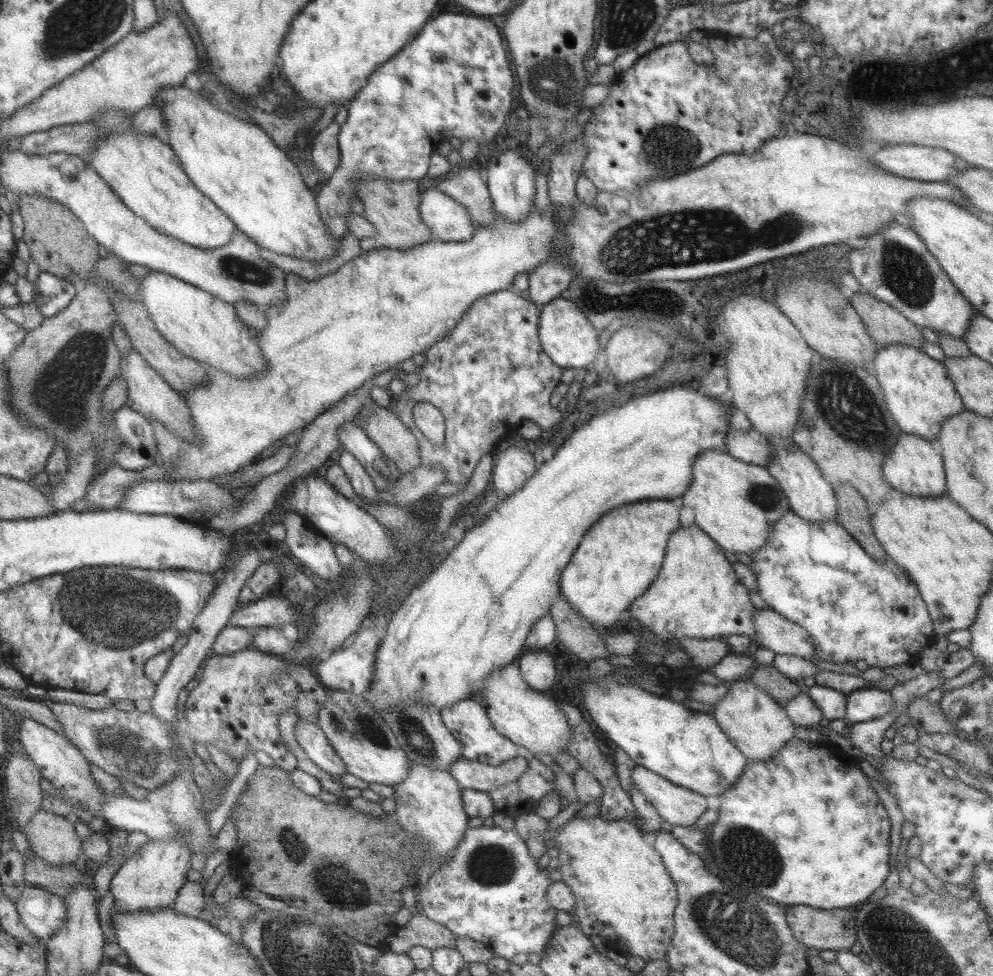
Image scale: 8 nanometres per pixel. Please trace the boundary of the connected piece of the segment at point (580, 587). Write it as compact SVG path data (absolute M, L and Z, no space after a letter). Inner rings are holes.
M643 499L608 510L587 529L573 551L571 560L562 570L559 593L565 598L565 602L581 618L609 629L618 620L619 614L629 609L633 600L641 596L655 580L666 553L668 536L679 526L677 518L680 509L670 499Z

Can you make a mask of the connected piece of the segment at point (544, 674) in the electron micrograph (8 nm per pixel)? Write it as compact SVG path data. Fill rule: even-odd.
M533 652L523 654L518 668L523 680L533 689L543 693L555 682L555 662L551 654Z

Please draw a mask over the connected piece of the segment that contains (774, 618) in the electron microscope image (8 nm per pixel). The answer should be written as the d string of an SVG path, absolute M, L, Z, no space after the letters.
M755 609L751 615L755 640L775 655L797 656L812 662L815 650L809 634L773 610Z

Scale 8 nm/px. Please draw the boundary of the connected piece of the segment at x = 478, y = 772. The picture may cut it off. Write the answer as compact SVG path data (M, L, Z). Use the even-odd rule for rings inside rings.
M460 756L454 760L448 773L461 789L470 788L487 793L498 786L505 786L517 780L524 773L526 764L527 761L521 757L504 760L503 763L493 766Z

